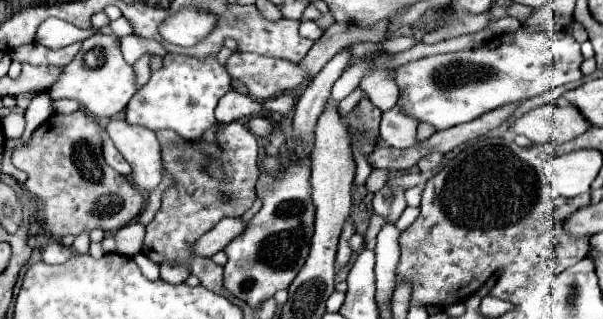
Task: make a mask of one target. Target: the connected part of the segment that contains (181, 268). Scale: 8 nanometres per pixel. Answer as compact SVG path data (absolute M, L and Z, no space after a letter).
M174 262L174 270L160 266L160 278L166 282L174 282L174 285L183 283L189 275L187 267L179 262Z

